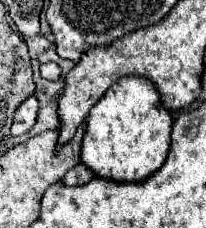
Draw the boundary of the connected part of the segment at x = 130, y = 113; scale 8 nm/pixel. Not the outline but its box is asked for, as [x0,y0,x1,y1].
[82,76,172,182]

